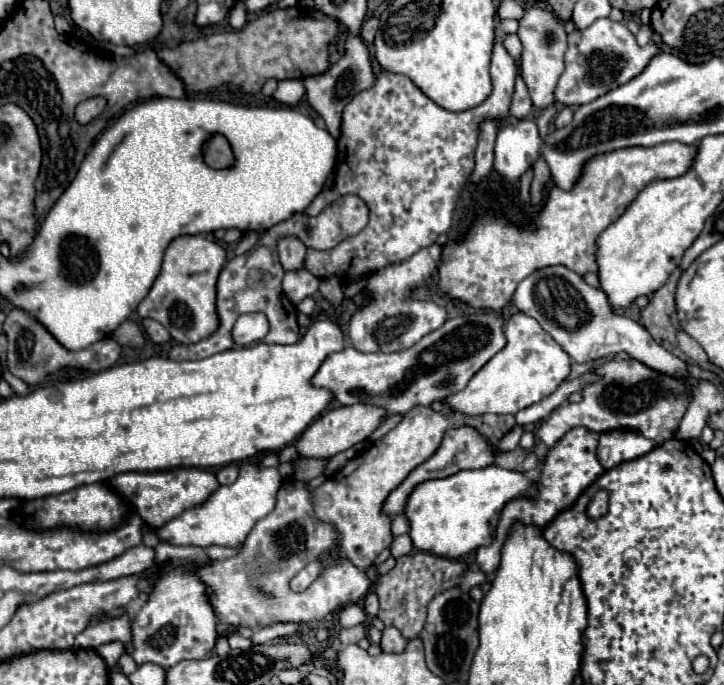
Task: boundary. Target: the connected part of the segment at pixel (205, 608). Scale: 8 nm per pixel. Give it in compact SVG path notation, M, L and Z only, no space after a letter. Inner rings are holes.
M169 570L167 574L163 574L159 578L147 604L133 618L133 624L131 624L133 652L131 652L131 658L137 662L137 666L151 662L151 664L157 664L161 668L171 668L177 662L187 660L187 658L205 658L205 654L209 654L213 650L215 640L217 640L217 618L211 610L211 604L207 602L203 584L187 570Z

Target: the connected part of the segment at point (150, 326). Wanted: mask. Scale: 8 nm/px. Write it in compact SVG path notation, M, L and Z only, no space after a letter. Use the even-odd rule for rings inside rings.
M143 320L143 330L145 330L145 336L157 346L163 346L171 340L167 330L163 330L163 326L159 326L159 322L155 320Z

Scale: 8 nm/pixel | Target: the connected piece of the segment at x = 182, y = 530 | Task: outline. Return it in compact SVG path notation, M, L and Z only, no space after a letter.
M243 464L239 470L239 478L229 486L219 486L217 490L200 506L184 511L163 526L163 532L157 530L163 540L169 544L181 546L201 546L207 548L211 544L239 548L255 522L265 518L273 506L275 496L283 484L283 478L277 468L257 468L253 464Z

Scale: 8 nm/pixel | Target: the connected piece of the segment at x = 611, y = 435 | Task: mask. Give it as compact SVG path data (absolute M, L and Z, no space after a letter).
M611 430L599 438L599 462L607 470L621 462L635 460L653 450L653 442L633 430Z

